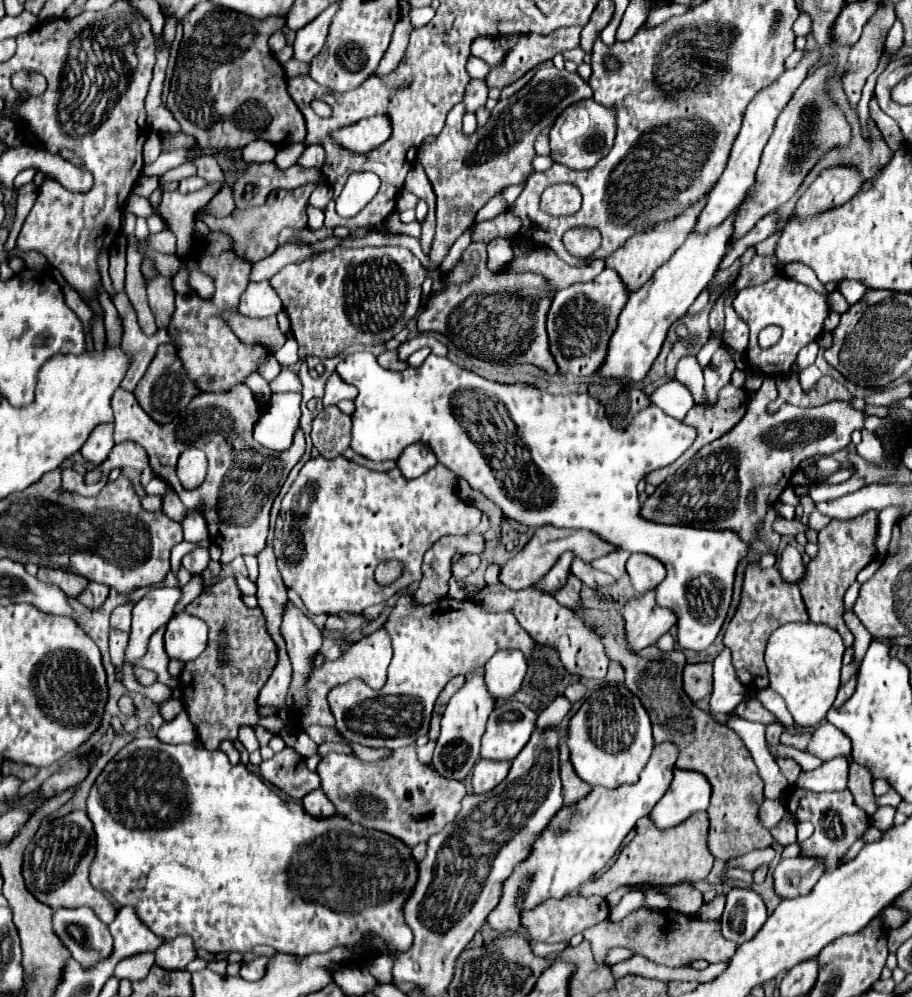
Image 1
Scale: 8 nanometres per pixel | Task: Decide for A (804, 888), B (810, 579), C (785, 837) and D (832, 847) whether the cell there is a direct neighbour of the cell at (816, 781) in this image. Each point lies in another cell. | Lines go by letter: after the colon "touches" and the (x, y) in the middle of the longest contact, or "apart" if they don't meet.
A: apart
B: apart
C: apart
D: touches (821, 791)

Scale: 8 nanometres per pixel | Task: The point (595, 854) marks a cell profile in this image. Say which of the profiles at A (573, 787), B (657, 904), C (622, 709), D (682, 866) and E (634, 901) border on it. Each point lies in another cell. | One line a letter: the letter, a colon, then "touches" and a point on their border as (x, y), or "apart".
A: touches (579, 800)
B: apart
C: touches (628, 783)
D: touches (589, 879)
E: apart

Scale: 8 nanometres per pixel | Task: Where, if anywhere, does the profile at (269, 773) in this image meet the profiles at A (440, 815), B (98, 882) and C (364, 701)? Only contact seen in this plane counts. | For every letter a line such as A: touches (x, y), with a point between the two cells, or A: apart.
A: touches (319, 778)
B: touches (267, 783)
C: apart

